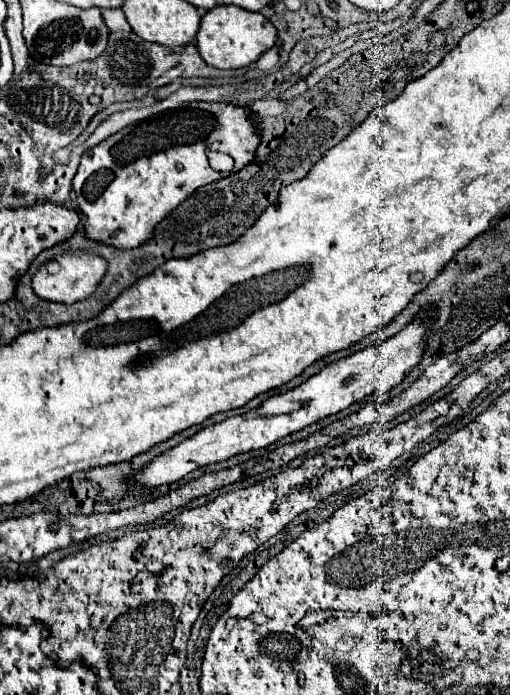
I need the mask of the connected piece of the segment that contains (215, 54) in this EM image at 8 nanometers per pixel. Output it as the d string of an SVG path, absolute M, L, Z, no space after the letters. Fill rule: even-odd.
M217 5L209 9L201 19L201 27L197 33L197 51L203 61L213 67L237 69L257 61L261 53L275 45L275 39L277 29L265 15L241 9L237 5Z

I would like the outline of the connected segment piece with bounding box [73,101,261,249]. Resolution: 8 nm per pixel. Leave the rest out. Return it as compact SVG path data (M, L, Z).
M191 101L181 109L165 111L153 115L145 121L133 123L115 135L107 137L103 143L85 151L77 177L73 179L73 189L77 193L75 205L81 215L85 215L85 231L91 239L111 243L119 249L137 247L147 241L155 229L155 225L165 219L181 201L185 201L195 189L201 185L219 181L229 173L213 171L207 159L207 151L221 151L235 159L235 169L241 171L255 157L255 151L261 143L259 127L253 121L253 113L249 107L233 105L233 103L217 103L217 101Z

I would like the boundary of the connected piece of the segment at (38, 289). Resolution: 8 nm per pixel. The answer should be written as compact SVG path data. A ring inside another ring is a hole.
M65 251L57 257L61 263L61 271L57 275L47 273L47 265L41 265L41 269L33 277L33 291L39 297L45 297L47 301L63 301L63 303L75 303L79 299L85 299L95 293L97 285L101 283L103 275L107 273L107 261L91 251Z

